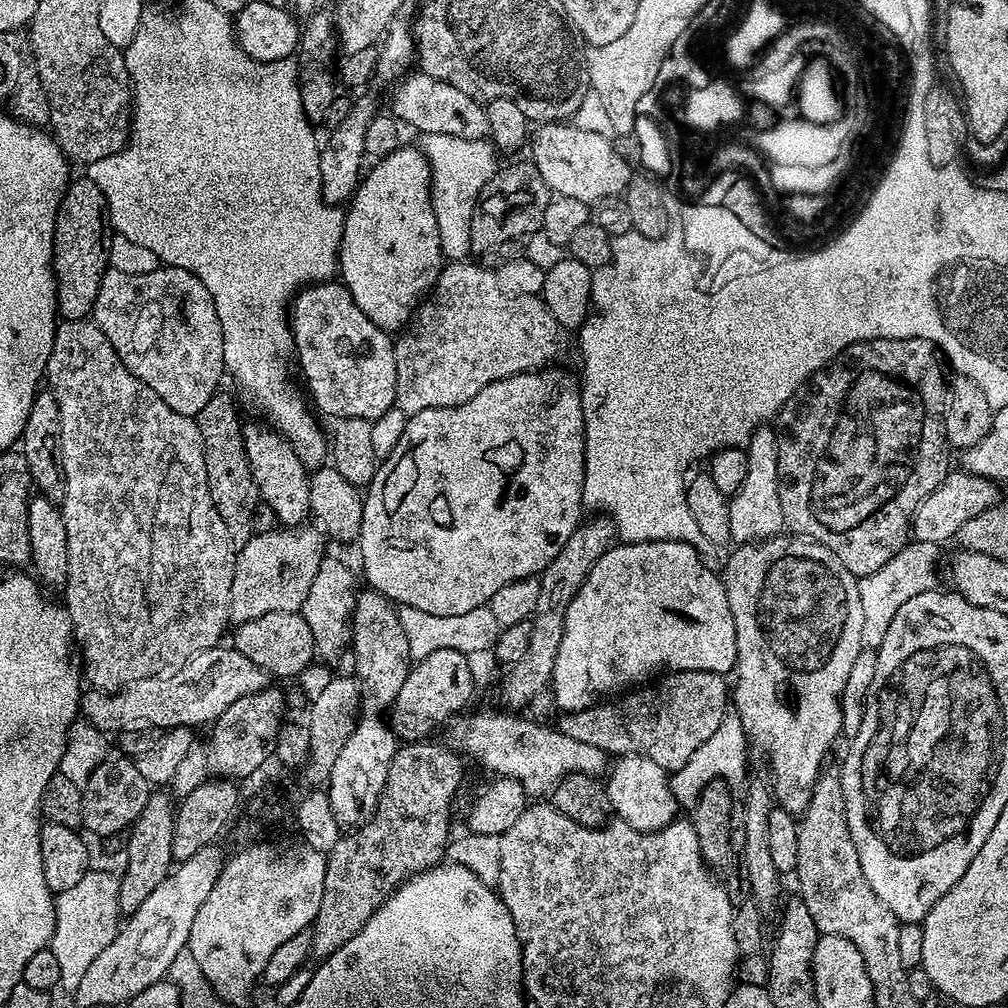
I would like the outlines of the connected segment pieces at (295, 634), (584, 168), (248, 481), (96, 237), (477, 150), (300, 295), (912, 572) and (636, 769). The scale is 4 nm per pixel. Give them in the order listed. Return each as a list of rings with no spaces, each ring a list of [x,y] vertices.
[[[270,610],[270,614],[262,614],[262,618],[254,618],[236,624],[234,630],[236,633],[230,640],[231,647],[246,654],[246,658],[250,658],[250,662],[254,662],[273,677],[296,677],[303,668],[313,663],[312,631],[310,626],[306,626],[306,618],[300,612]]]
[[[572,122],[540,124],[531,133],[530,159],[546,186],[557,196],[576,198],[589,206],[598,200],[618,196],[628,186],[634,172],[629,164],[614,152],[612,140],[592,128],[575,128]]]
[[[217,394],[210,398],[210,402],[206,402],[206,406],[202,406],[202,410],[194,419],[202,434],[210,497],[213,498],[214,506],[226,524],[233,544],[239,549],[246,546],[246,542],[254,534],[252,515],[258,502],[256,479],[252,477],[250,462],[246,458],[244,424],[242,419],[240,420],[240,412],[230,397]]]
[[[73,179],[60,199],[52,235],[52,275],[56,282],[56,310],[64,320],[91,317],[98,286],[108,271],[110,225],[108,203],[93,180]]]
[[[430,134],[424,136],[422,142],[422,151],[432,172],[432,209],[438,222],[440,248],[445,261],[460,262],[472,252],[470,226],[474,206],[486,182],[490,182],[496,172],[498,156],[491,147],[484,148],[481,140],[454,138],[450,134]]]
[[[321,282],[301,287],[290,304],[290,327],[294,360],[296,356],[308,387],[307,395],[321,417],[374,421],[394,407],[396,349],[393,337],[374,326],[374,322],[358,310],[343,283]]]
[[[921,540],[909,542],[904,545],[902,550],[898,550],[898,554],[894,554],[894,558],[890,558],[890,562],[886,562],[886,566],[874,570],[874,574],[859,577],[858,598],[862,598],[862,645],[865,649],[879,648],[882,638],[886,638],[886,630],[890,626],[894,614],[898,614],[898,610],[902,610],[902,606],[906,606],[906,602],[910,602],[910,598],[923,592],[931,592],[937,587],[936,563],[940,560],[940,552],[942,552],[942,548],[939,544]]]
[[[624,754],[607,773],[606,791],[608,800],[612,803],[612,812],[621,820],[625,820],[634,830],[656,832],[677,819],[678,803],[672,793],[669,773],[664,771],[658,762],[650,762],[645,756]]]

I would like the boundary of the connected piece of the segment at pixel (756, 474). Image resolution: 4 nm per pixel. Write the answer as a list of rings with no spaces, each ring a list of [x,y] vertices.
[[[761,426],[748,439],[746,445],[748,469],[742,486],[728,501],[730,510],[731,543],[757,545],[761,540],[771,540],[785,531],[782,518],[782,502],[778,502],[778,458],[776,454],[776,429]]]

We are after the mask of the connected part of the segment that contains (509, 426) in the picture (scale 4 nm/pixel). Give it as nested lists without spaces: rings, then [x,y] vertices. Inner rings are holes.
[[[548,366],[543,370],[533,370],[531,372],[519,372],[510,378],[502,378],[490,382],[486,386],[482,386],[482,390],[478,390],[478,394],[474,394],[474,398],[470,398],[466,402],[462,402],[456,406],[449,408],[427,408],[421,412],[414,412],[409,415],[406,422],[406,430],[402,430],[402,438],[398,438],[398,446],[394,446],[394,450],[389,456],[383,457],[382,463],[377,467],[371,484],[367,485],[366,491],[363,493],[364,509],[362,510],[361,530],[358,537],[358,545],[360,544],[360,560],[364,563],[364,576],[368,579],[367,587],[373,592],[380,592],[386,599],[391,600],[398,606],[406,606],[416,610],[426,610],[426,614],[438,614],[439,616],[457,616],[458,614],[466,614],[475,608],[483,608],[487,605],[490,598],[494,598],[494,594],[501,586],[506,586],[506,582],[514,582],[518,578],[526,578],[527,576],[535,576],[544,571],[545,566],[552,561],[558,554],[558,550],[562,550],[562,546],[566,546],[566,542],[570,538],[570,534],[574,534],[574,530],[580,527],[582,523],[582,509],[584,508],[584,499],[582,498],[582,490],[584,489],[584,415],[582,414],[582,406],[580,405],[580,384],[568,372],[563,372],[557,366]]]

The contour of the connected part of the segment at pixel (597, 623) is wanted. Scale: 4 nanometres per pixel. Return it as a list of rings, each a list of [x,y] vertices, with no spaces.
[[[647,540],[637,544],[620,542],[613,547],[607,548],[602,554],[602,558],[598,558],[598,562],[594,562],[590,574],[586,574],[580,589],[574,594],[574,598],[566,610],[566,620],[562,626],[562,642],[559,643],[558,654],[554,658],[552,683],[550,685],[550,692],[554,697],[555,707],[561,713],[586,710],[591,708],[601,698],[608,698],[613,694],[623,693],[633,686],[643,685],[645,682],[669,672],[706,670],[707,672],[718,672],[721,674],[731,673],[736,666],[734,614],[730,614],[730,602],[726,598],[723,579],[717,573],[715,576],[712,571],[713,569],[704,563],[704,557],[701,556],[700,551],[681,540]]]

